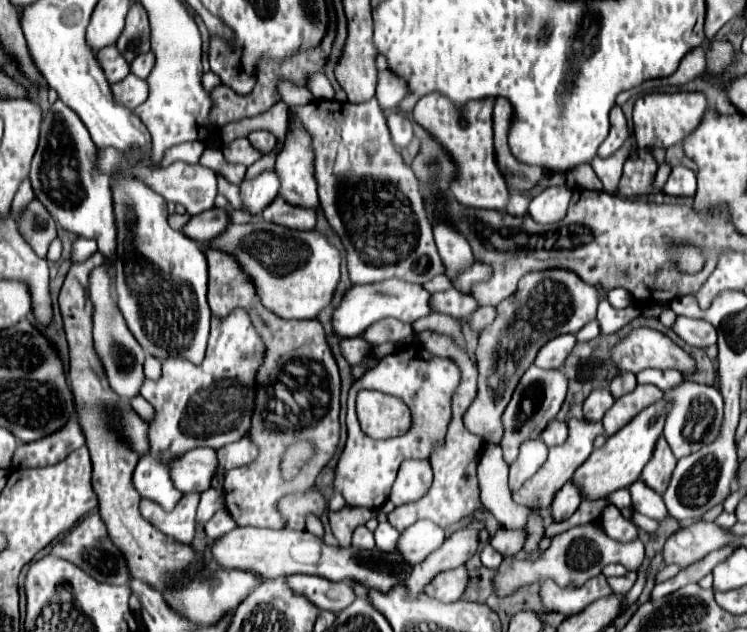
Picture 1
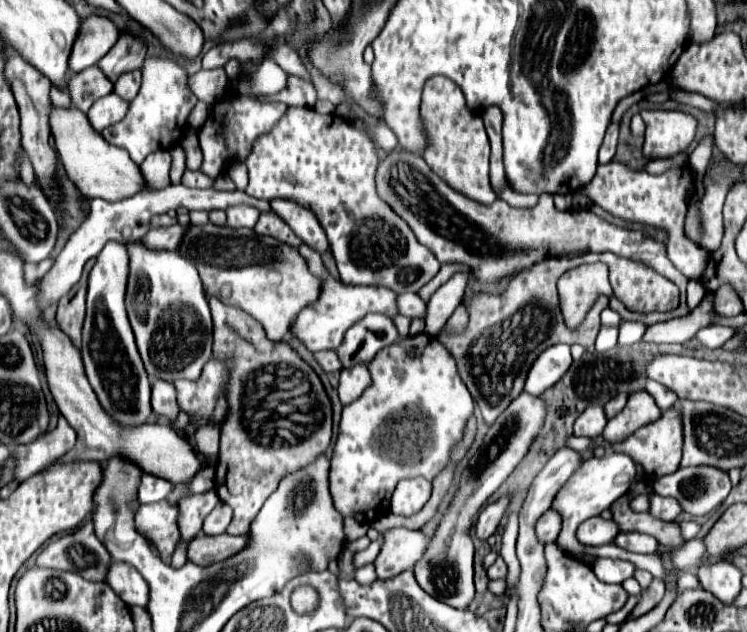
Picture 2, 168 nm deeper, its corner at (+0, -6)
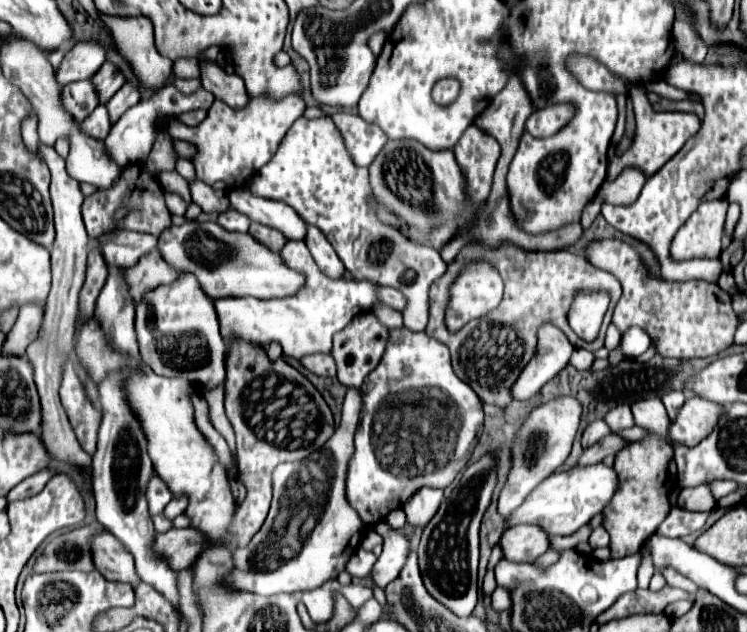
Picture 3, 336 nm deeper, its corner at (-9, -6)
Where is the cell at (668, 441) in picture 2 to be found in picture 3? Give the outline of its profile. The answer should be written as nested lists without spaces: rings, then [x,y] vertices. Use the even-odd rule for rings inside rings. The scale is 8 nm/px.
[[[690,397],[670,423],[668,439],[684,447],[696,447],[716,425],[722,405],[708,399]]]

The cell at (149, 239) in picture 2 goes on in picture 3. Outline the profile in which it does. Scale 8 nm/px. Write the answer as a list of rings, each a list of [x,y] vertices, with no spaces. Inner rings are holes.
[[[118,231],[114,235],[102,235],[100,239],[100,251],[110,267],[134,267],[142,255],[158,249],[156,235],[136,231]]]

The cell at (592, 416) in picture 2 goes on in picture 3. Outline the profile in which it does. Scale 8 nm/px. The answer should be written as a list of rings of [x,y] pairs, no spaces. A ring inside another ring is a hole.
[[[596,419],[594,423],[590,423],[590,425],[584,429],[584,433],[582,433],[582,447],[592,445],[592,443],[596,443],[598,439],[602,439],[602,437],[606,437],[606,435],[610,435],[610,427],[606,425],[604,419]]]

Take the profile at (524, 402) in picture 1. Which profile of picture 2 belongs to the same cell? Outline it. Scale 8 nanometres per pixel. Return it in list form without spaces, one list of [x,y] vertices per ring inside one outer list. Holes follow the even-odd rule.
[[[521,393],[513,403],[497,417],[497,421],[489,427],[483,445],[469,459],[469,465],[459,477],[457,491],[439,521],[423,557],[415,565],[417,583],[435,599],[455,607],[467,609],[473,601],[473,537],[471,525],[473,517],[479,513],[481,505],[497,491],[497,487],[511,475],[517,463],[525,457],[531,441],[537,437],[545,419],[545,403],[539,397]]]

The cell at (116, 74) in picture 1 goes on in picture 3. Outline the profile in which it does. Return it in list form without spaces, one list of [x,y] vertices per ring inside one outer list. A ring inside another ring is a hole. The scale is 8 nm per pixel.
[[[90,79],[64,85],[62,97],[66,111],[76,121],[84,121],[98,107],[98,91],[94,91],[94,83]]]

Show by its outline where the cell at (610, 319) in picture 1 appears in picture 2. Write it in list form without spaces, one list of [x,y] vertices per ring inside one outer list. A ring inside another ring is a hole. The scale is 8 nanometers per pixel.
[[[601,327],[597,341],[595,341],[595,351],[605,353],[605,351],[613,349],[617,345],[617,333],[619,333],[617,327]]]

